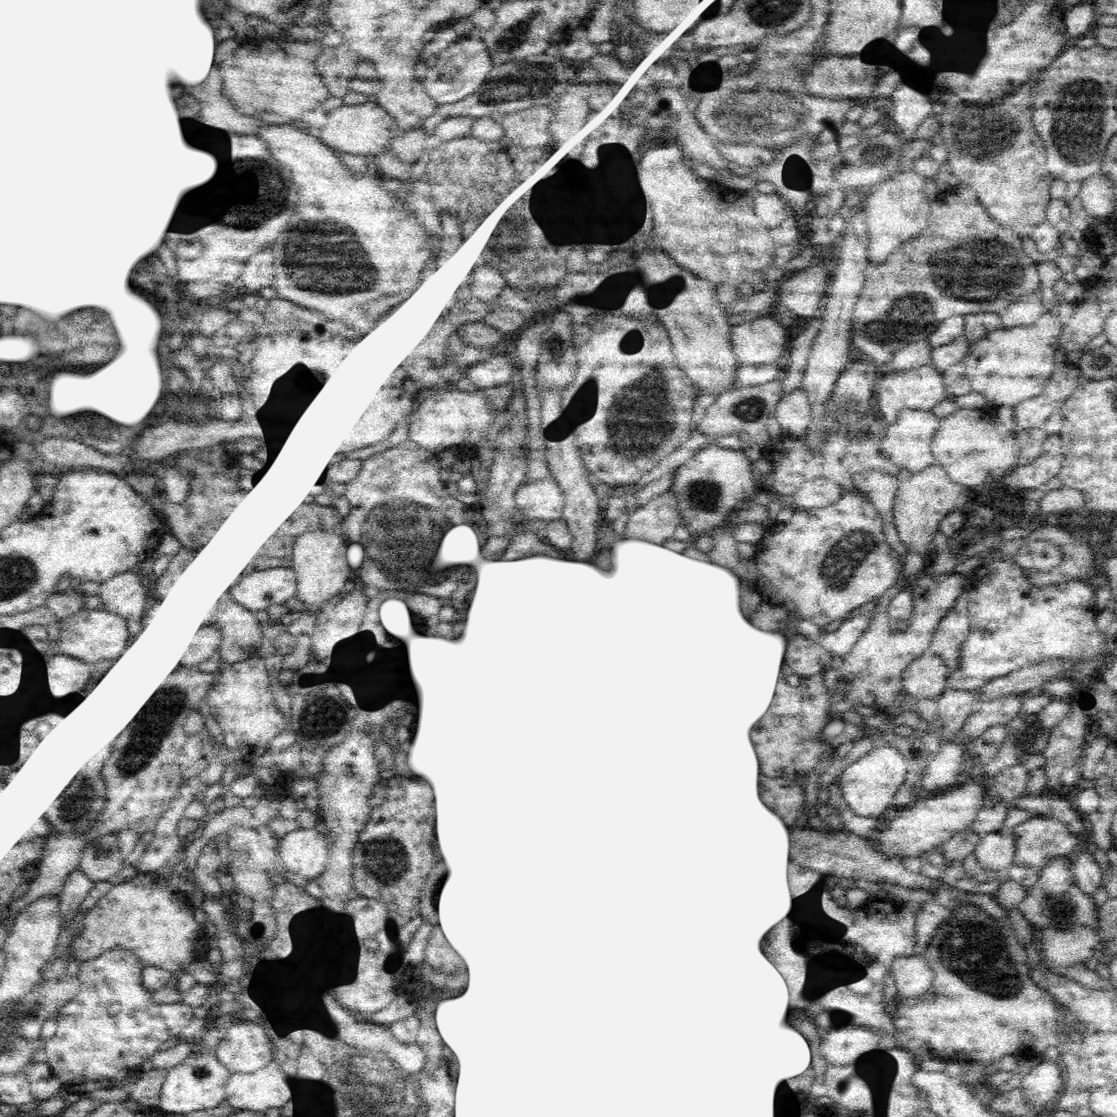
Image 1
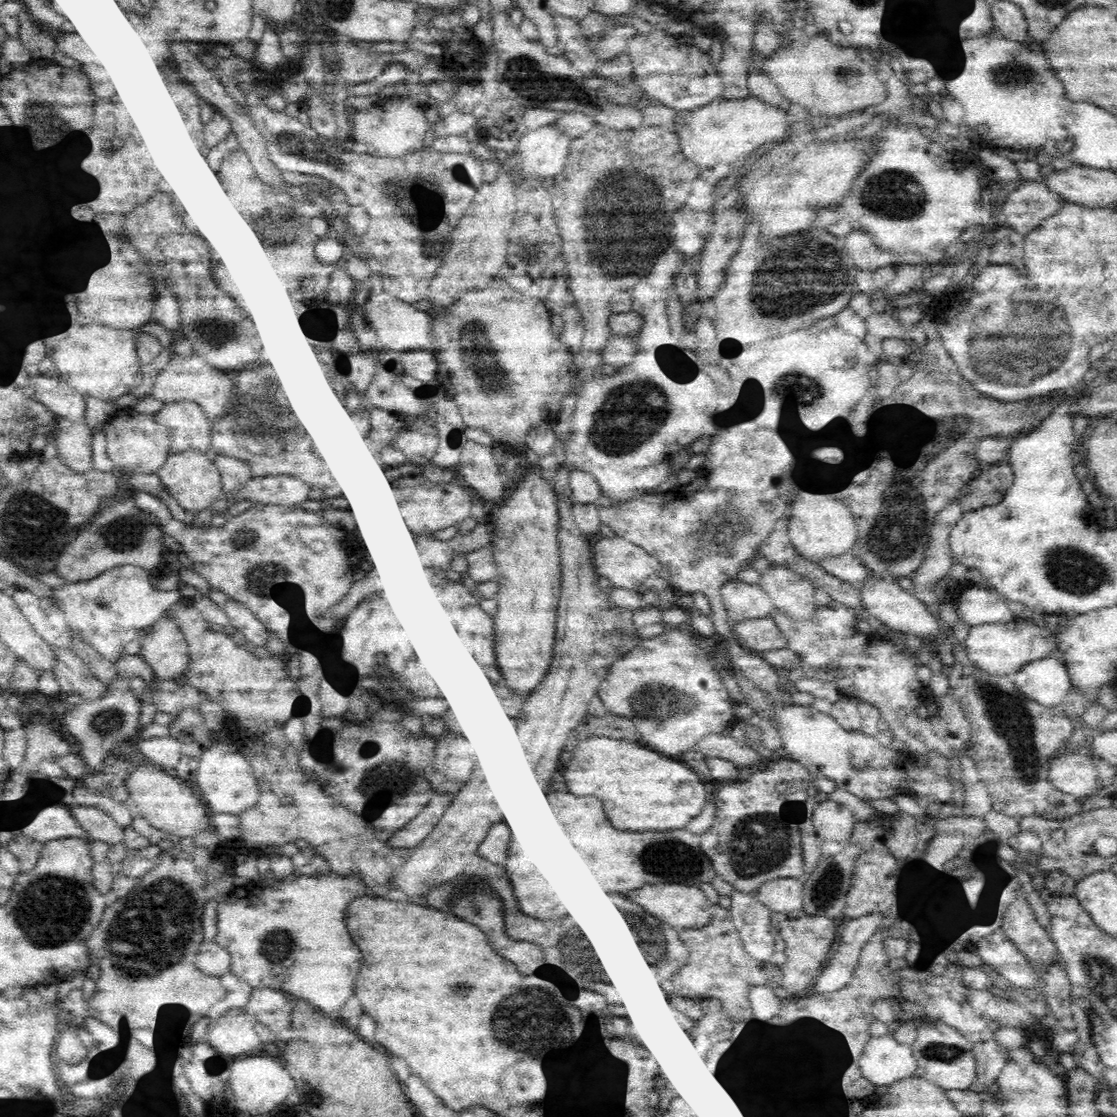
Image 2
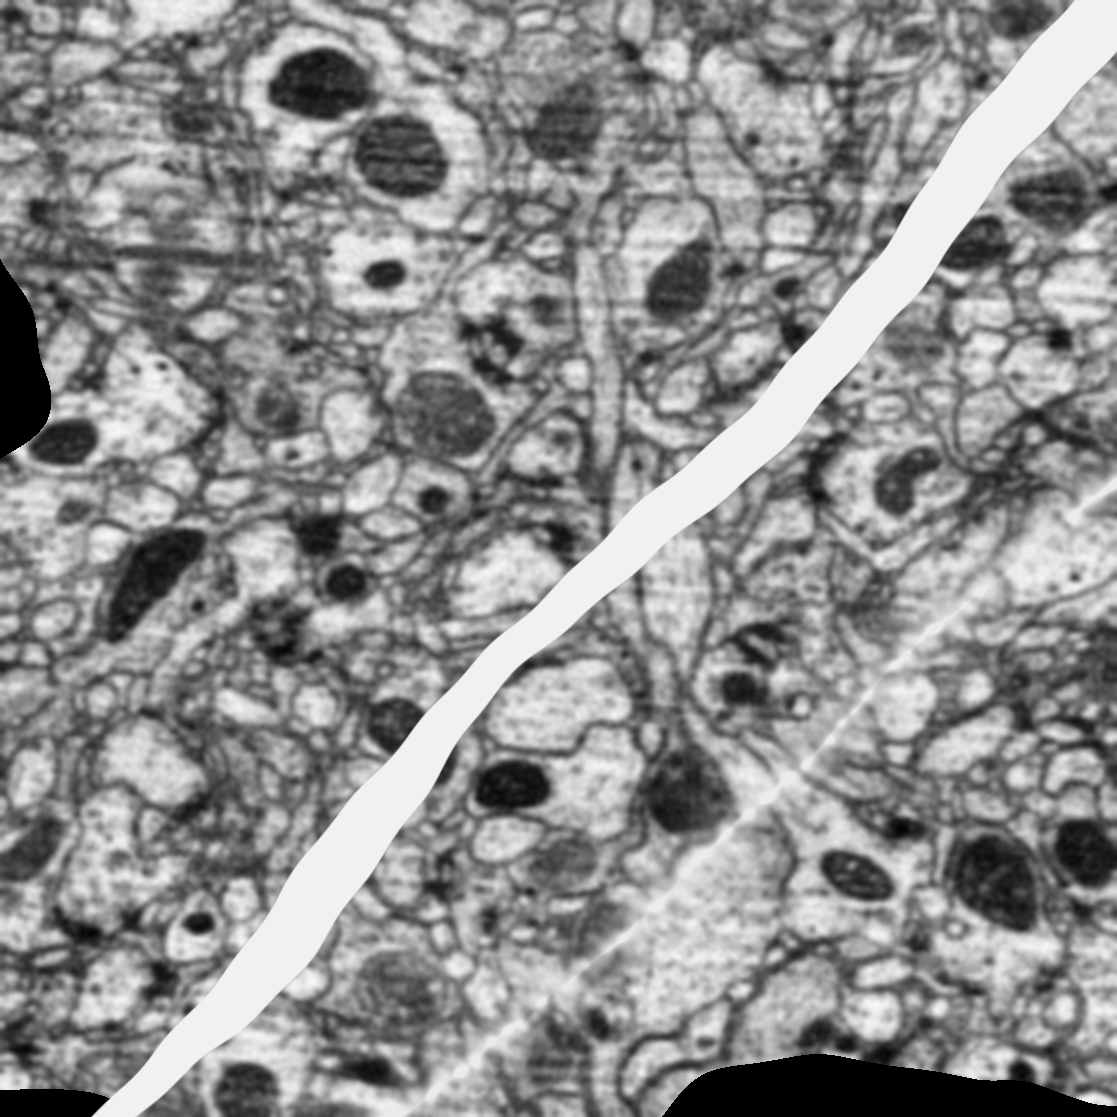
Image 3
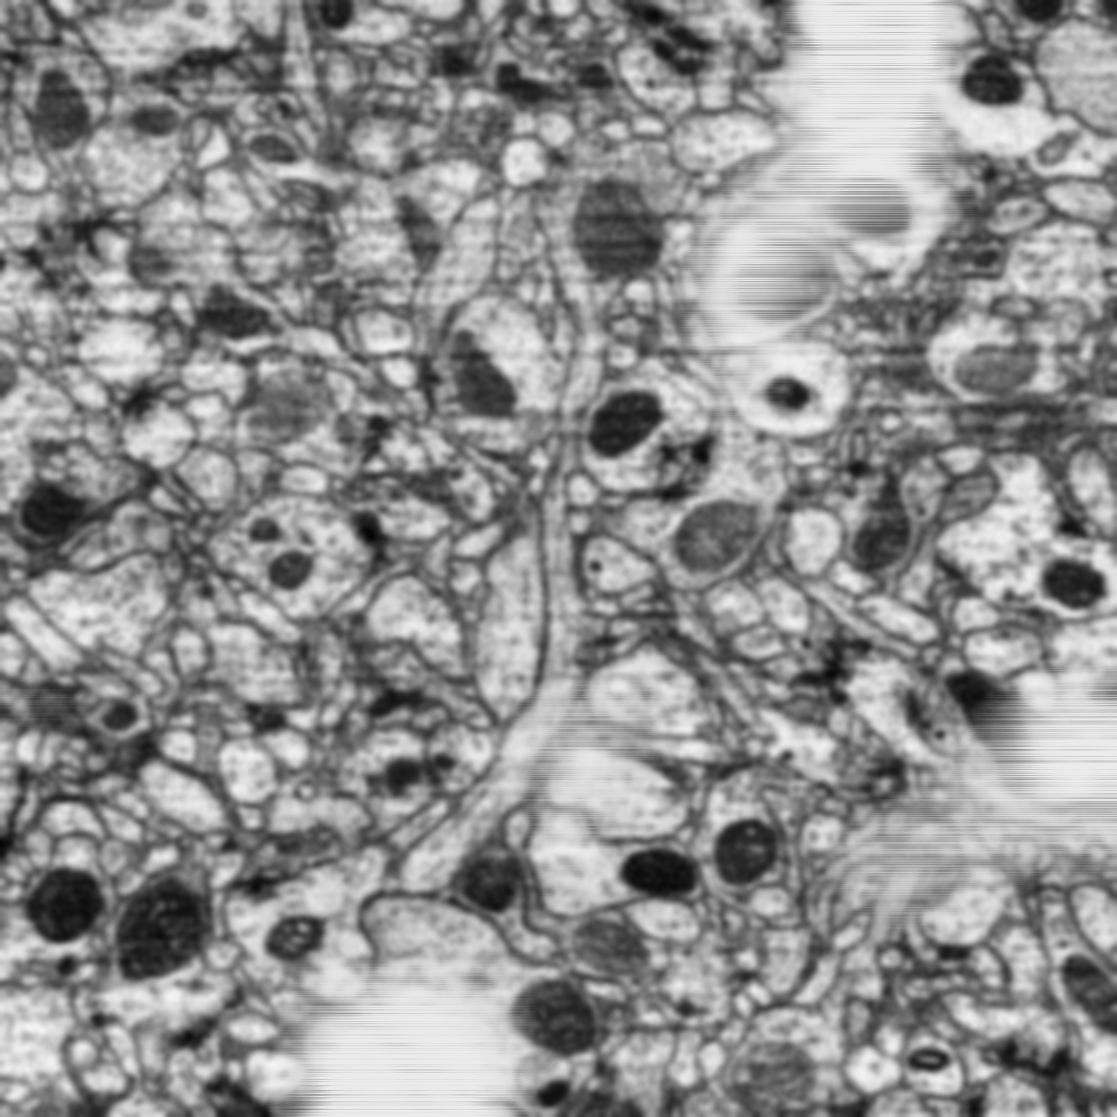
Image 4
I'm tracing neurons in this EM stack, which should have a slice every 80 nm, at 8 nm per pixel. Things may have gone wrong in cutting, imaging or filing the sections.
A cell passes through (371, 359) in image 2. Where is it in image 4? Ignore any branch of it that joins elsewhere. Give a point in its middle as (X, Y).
(344, 388)

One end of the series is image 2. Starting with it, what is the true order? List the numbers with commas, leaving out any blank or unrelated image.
2, 4, 3, 1

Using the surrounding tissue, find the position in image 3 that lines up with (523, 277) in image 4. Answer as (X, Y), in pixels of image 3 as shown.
(653, 169)

